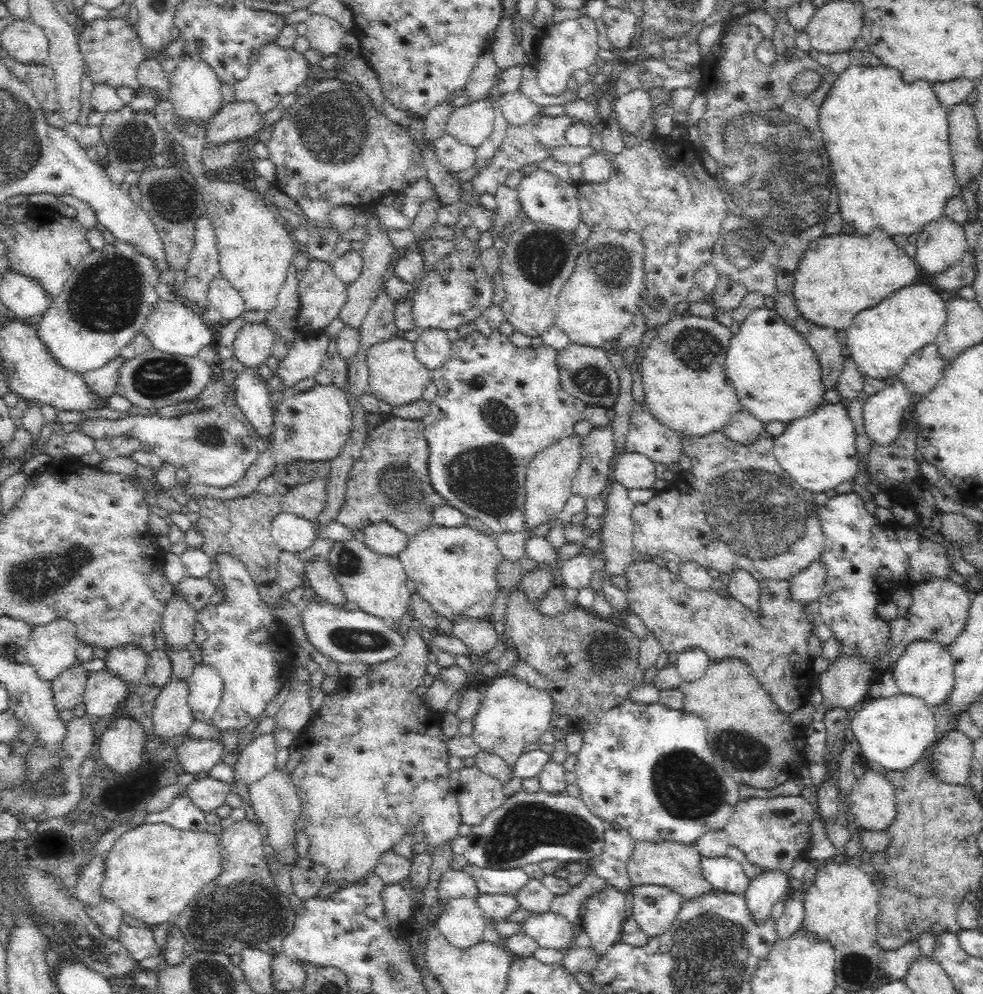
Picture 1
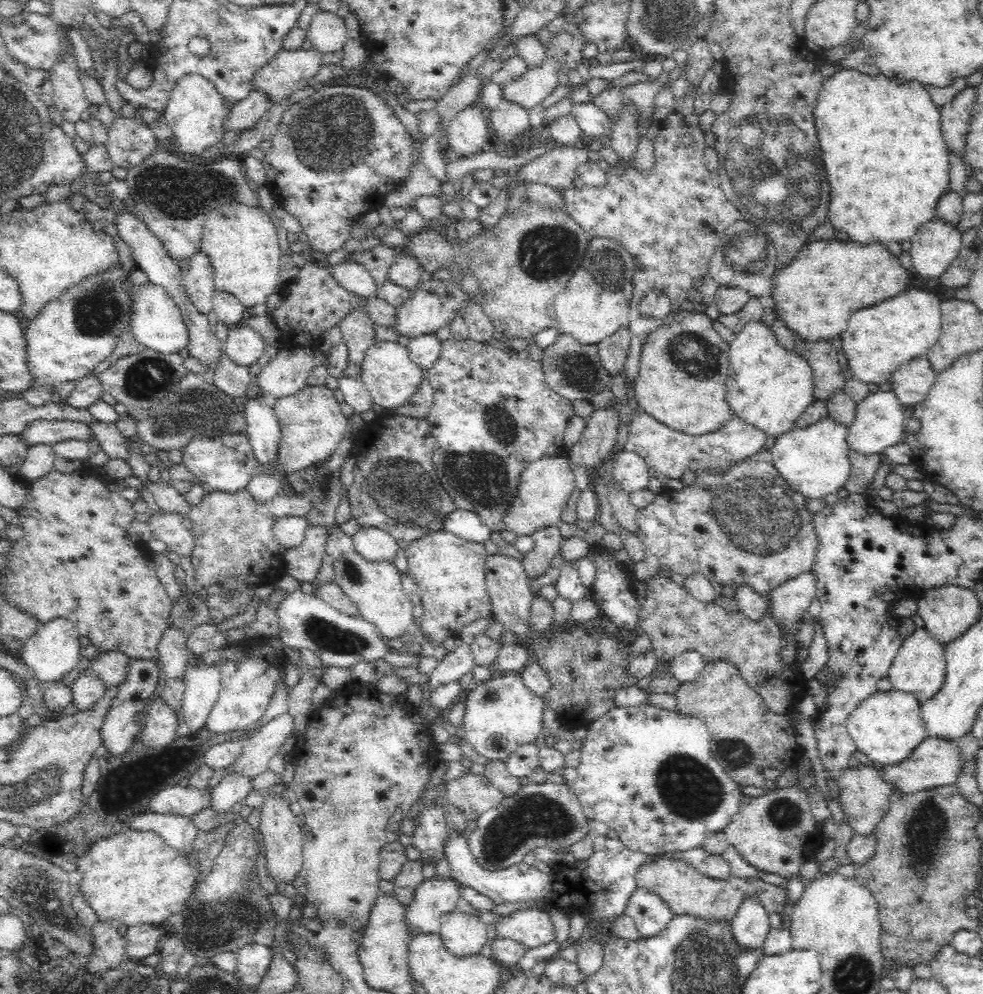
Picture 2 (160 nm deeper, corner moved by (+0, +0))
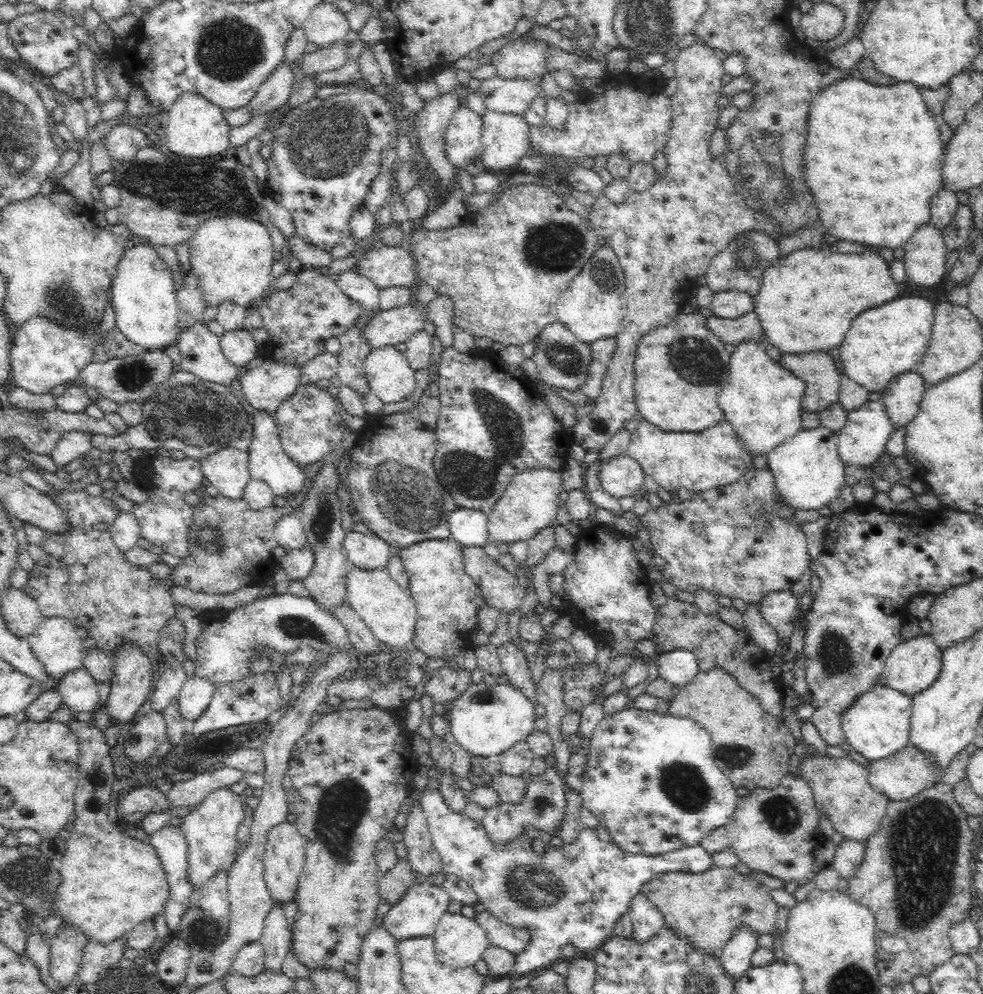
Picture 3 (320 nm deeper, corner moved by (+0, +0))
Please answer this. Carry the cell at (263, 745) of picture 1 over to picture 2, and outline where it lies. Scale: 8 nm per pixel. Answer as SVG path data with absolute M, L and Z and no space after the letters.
M240 771L224 775L219 784L213 788L211 809L223 813L227 818L231 817L238 803L245 801L254 790L252 786L254 779L250 774L243 774Z

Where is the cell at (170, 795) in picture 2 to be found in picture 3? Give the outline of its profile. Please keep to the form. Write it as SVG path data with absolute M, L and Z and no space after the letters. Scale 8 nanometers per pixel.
M147 787L136 790L119 803L119 815L123 818L138 812L144 812L146 815L163 813L166 810L172 812L177 806L171 802L171 798L167 794L167 789L159 791L158 789L152 790L152 788Z

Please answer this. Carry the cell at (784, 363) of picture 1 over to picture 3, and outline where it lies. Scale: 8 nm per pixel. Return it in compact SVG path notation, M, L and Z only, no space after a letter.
M744 339L735 346L730 360L730 380L722 387L718 395L718 404L722 406L724 417L737 431L740 439L747 446L753 456L768 454L774 447L780 446L788 438L794 437L803 427L802 420L802 397L806 392L806 382L787 370L781 362L770 358L764 351L764 347L749 339Z

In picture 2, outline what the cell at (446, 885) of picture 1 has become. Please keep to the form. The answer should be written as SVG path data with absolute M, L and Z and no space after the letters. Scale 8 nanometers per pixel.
M435 876L422 882L414 894L414 902L406 908L409 933L439 934L442 916L455 910L462 896L462 885L454 876L444 880Z

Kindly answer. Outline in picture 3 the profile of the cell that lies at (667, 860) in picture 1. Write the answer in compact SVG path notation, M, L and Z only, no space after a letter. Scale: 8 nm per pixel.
M714 866L700 874L692 874L686 871L657 874L641 886L641 893L657 906L664 916L667 927L684 933L686 937L690 937L690 941L696 947L705 950L708 954L719 953L728 939L744 924L753 926L758 931L758 936L772 934L775 930L776 914L779 907L770 894L770 888L764 886L762 882L750 878L750 876L734 871L734 869Z

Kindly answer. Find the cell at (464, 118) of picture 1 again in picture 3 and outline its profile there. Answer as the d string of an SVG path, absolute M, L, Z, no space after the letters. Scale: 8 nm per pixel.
M461 105L446 126L444 134L446 153L457 169L468 162L477 161L478 148L482 147L482 116Z

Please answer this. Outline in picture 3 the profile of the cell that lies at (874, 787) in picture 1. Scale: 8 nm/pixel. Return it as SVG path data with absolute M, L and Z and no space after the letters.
M808 751L806 758L800 760L798 772L798 777L805 779L811 787L820 814L826 815L834 830L844 839L866 841L880 828L890 801L870 785L868 767L861 766L848 757L813 756Z

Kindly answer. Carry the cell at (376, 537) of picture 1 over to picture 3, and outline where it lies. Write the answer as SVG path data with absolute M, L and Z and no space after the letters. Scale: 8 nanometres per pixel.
M353 530L344 535L343 547L350 562L368 570L385 568L394 552L394 548L378 535Z

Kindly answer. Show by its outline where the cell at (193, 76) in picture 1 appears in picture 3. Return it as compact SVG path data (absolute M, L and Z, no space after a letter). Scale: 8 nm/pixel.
M182 91L178 95L178 100L170 106L170 110L163 114L162 127L165 130L165 144L168 150L178 156L191 158L222 154L230 147L228 140L230 126L226 123L222 111L204 95L198 94L198 91Z

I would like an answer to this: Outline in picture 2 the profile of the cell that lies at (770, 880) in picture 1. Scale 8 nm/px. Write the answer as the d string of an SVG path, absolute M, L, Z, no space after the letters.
M748 893L733 919L734 937L744 947L759 947L770 929L769 914L756 893Z

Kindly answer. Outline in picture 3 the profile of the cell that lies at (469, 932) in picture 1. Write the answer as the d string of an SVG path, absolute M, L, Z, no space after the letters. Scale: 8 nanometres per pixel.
M445 913L433 937L434 952L438 959L451 967L474 965L489 947L482 926L462 914Z

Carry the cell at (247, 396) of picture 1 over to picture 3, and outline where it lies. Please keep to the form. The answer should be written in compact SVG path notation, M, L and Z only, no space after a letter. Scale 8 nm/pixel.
M249 410L253 436L249 445L249 469L252 479L268 483L274 496L288 497L300 492L306 478L302 467L294 464L282 449L279 428L274 415L265 410Z

